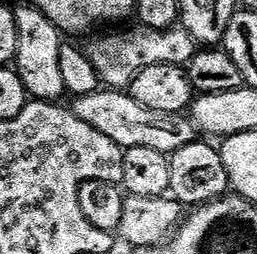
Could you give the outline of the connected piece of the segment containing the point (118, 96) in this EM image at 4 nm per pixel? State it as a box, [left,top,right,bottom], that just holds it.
[73,87,197,155]

